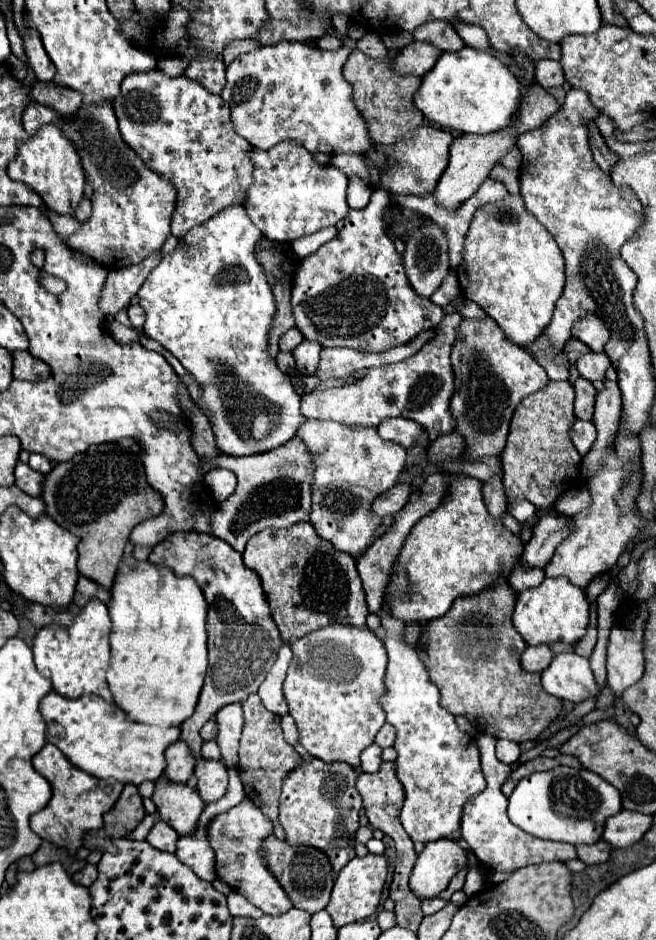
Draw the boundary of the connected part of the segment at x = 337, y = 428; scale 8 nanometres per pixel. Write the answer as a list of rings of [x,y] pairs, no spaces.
[[[308,419],[296,433],[314,455],[312,511],[310,523],[316,533],[338,551],[362,555],[376,539],[374,531],[382,523],[370,513],[376,495],[388,491],[404,473],[406,449],[378,437],[374,427],[346,427],[334,421]]]

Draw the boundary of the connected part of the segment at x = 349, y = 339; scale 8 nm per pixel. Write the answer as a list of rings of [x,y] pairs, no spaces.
[[[374,189],[364,209],[352,209],[338,235],[308,255],[298,267],[292,287],[292,309],[296,327],[322,347],[350,347],[364,353],[380,353],[406,345],[420,331],[434,329],[444,309],[412,291],[406,281],[402,255],[384,231],[384,207],[390,203],[386,191]]]

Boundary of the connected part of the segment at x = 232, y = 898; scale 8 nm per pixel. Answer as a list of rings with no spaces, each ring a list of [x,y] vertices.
[[[234,891],[228,895],[228,909],[234,917],[236,915],[244,915],[244,917],[262,917],[264,915],[258,907],[254,907],[248,899],[244,899],[240,893],[234,893]]]

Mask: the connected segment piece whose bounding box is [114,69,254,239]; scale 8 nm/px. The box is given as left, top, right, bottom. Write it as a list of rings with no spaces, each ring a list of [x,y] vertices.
[[[152,69],[124,77],[114,111],[124,141],[152,171],[166,175],[176,189],[174,237],[184,237],[192,227],[226,207],[244,205],[254,171],[248,157],[252,145],[234,131],[230,111],[220,95],[212,95],[186,75],[168,77],[160,69]]]

